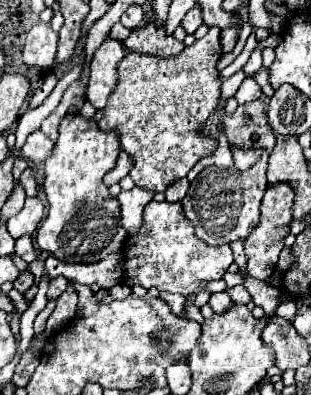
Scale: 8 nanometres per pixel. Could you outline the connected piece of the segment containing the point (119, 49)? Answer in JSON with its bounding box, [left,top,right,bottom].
[86,39,126,109]

